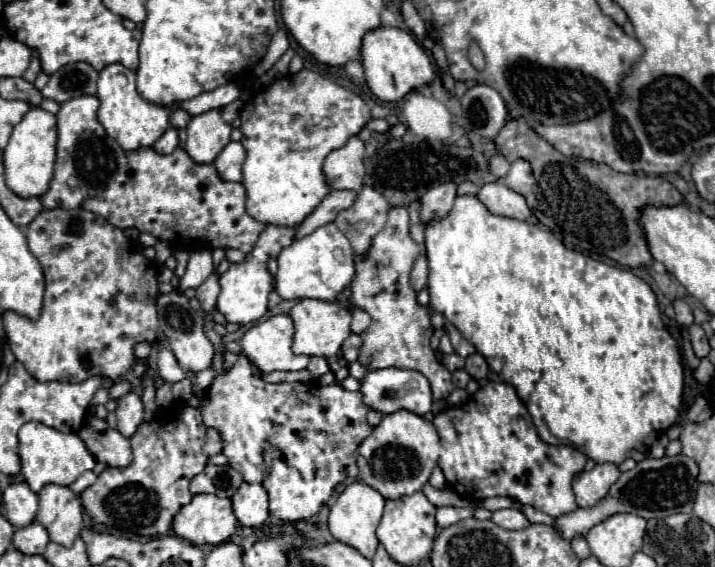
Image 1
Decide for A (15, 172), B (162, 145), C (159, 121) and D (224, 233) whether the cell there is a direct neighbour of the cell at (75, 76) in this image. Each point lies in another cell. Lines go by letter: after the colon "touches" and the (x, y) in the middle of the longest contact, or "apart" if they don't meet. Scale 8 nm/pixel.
A: touches (46, 110)
B: apart
C: touches (96, 83)
D: touches (72, 98)

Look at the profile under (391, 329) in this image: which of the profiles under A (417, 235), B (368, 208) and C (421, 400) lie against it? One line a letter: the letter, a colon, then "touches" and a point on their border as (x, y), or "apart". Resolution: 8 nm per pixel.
A: touches (409, 230)
B: touches (376, 235)
C: touches (408, 369)

